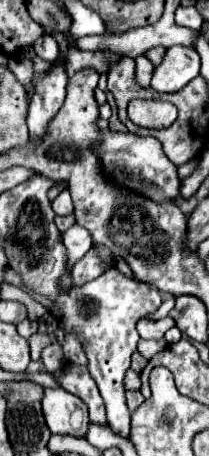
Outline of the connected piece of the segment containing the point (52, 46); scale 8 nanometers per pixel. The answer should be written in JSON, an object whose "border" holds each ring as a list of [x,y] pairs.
{"border":[[[42,35],[42,37],[38,37],[38,41],[34,41],[34,51],[36,51],[38,57],[42,57],[42,59],[50,59],[50,61],[54,61],[54,59],[60,55],[58,45],[56,45],[54,37],[50,37],[50,35]]]}

